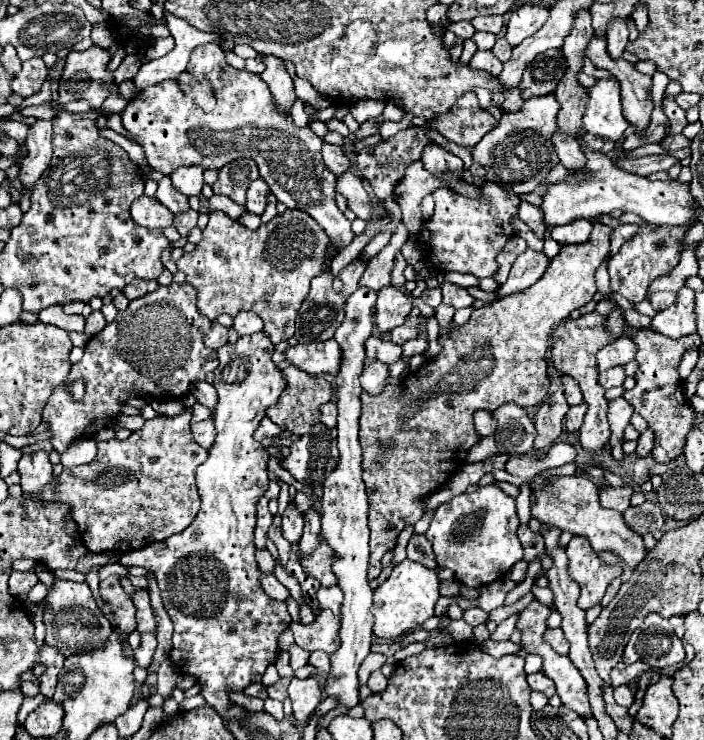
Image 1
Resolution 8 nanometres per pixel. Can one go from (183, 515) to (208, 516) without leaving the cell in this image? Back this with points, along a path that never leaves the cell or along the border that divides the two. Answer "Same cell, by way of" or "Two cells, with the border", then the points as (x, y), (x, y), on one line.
Two cells, with the border (168, 538), (181, 534), (192, 524), (194, 518), (198, 515), (201, 508), (201, 498), (198, 489)

